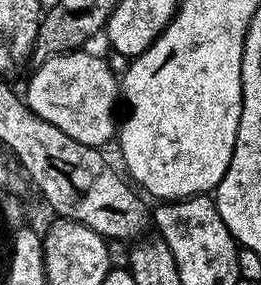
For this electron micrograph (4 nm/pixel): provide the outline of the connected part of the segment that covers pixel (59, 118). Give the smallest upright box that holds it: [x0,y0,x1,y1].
[26,50,118,148]

